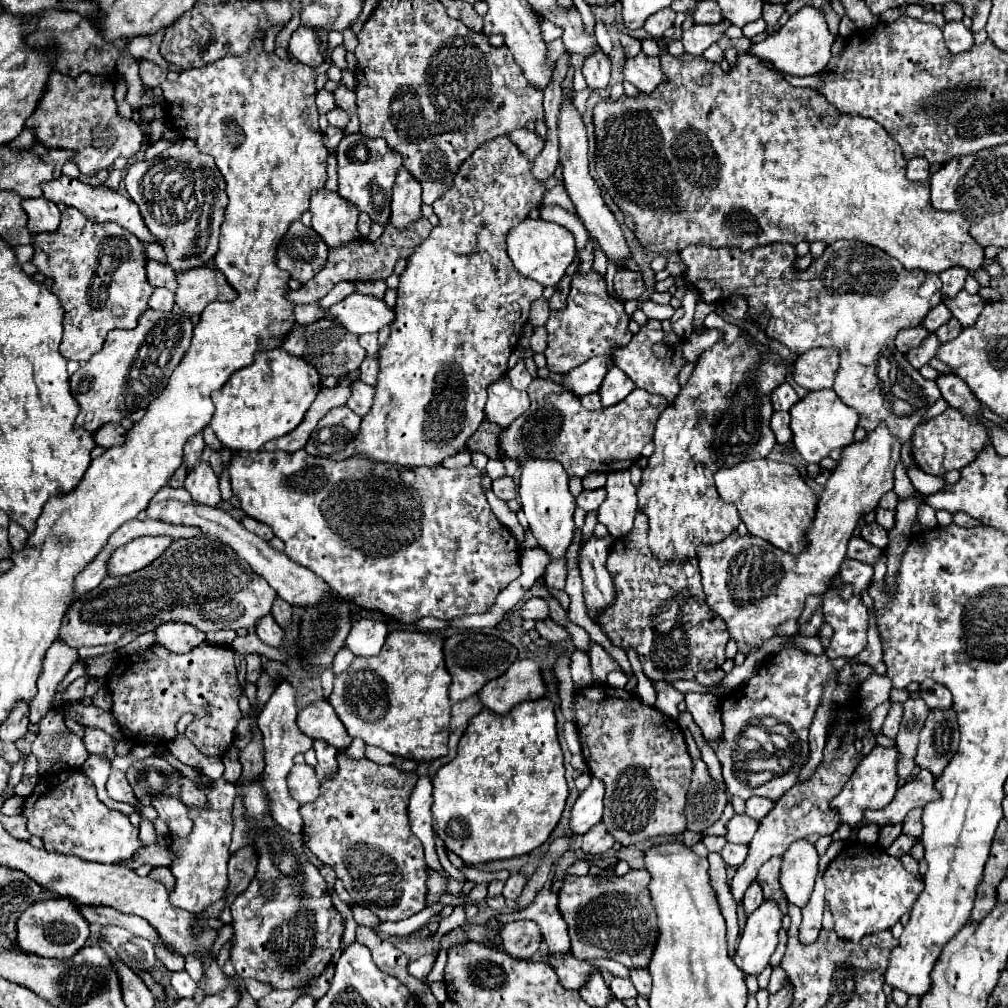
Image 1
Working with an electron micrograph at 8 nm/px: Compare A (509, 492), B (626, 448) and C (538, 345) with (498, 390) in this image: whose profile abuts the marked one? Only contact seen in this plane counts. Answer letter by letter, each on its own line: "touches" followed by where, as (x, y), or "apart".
A: apart
B: touches (523, 412)
C: apart

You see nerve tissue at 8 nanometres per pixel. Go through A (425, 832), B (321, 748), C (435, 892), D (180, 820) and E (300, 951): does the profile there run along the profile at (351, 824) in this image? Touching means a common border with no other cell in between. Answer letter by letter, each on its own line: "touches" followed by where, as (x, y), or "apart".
A: touches (410, 824)
B: touches (334, 773)
C: touches (425, 889)
D: apart
E: touches (303, 844)

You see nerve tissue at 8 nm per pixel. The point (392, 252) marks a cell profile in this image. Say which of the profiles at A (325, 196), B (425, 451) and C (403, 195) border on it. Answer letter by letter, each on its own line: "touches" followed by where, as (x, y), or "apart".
A: touches (346, 244)
B: touches (420, 243)
C: touches (406, 227)

